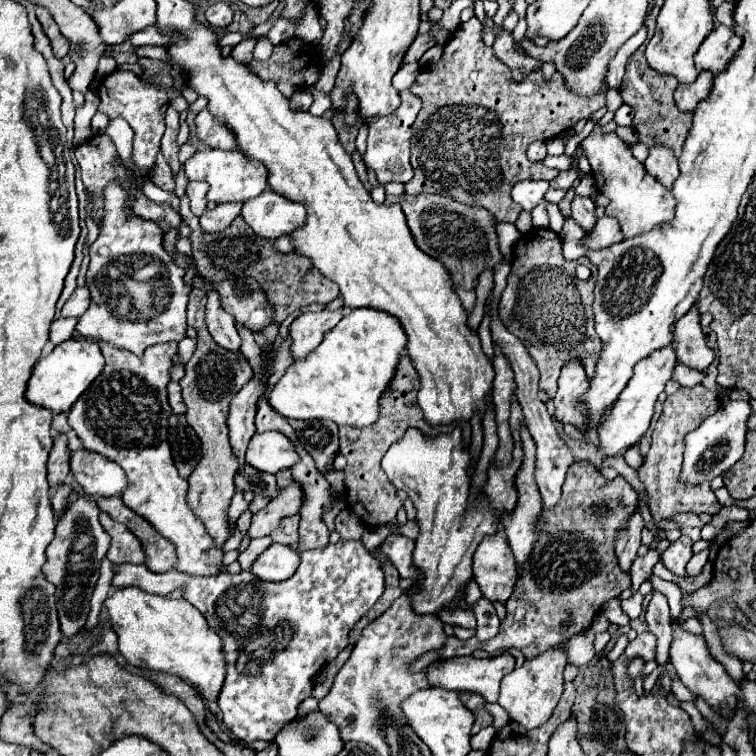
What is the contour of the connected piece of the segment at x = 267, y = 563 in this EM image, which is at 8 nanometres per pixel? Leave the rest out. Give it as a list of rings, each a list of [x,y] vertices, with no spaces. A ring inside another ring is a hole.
[[[271,544],[251,566],[251,572],[265,582],[283,582],[295,574],[299,552],[285,544]]]

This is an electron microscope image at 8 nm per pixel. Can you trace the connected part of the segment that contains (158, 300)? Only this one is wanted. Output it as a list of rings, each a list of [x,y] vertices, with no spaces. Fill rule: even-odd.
[[[109,182],[103,188],[103,218],[99,220],[99,238],[89,246],[89,270],[85,284],[91,292],[91,306],[77,320],[77,332],[83,338],[95,338],[121,350],[131,350],[135,356],[143,356],[147,346],[159,342],[179,342],[185,338],[187,320],[185,306],[189,286],[183,284],[183,270],[171,264],[171,258],[163,250],[163,230],[153,220],[145,220],[127,212],[127,192],[119,182]],[[157,262],[159,274],[169,266],[171,280],[135,280],[139,266]],[[145,282],[163,282],[163,290],[151,290]]]

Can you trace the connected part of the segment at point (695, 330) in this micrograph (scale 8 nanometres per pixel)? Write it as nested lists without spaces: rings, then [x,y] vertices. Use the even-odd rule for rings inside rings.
[[[693,306],[677,324],[673,330],[673,346],[677,352],[677,358],[681,364],[693,368],[693,370],[707,370],[713,362],[713,350],[707,346],[705,336],[699,326],[699,312],[697,306]]]

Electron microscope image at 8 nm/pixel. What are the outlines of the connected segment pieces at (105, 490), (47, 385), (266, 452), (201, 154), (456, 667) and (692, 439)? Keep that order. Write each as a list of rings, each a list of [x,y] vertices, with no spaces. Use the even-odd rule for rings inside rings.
[[[85,448],[71,454],[71,474],[93,498],[121,498],[127,488],[127,476],[119,464]]]
[[[69,338],[59,346],[55,346],[51,354],[39,358],[29,378],[27,398],[29,402],[45,406],[53,412],[67,412],[71,404],[75,404],[75,400],[87,390],[87,386],[101,374],[103,366],[105,366],[105,358],[97,342]]]
[[[263,432],[255,434],[245,452],[245,462],[261,472],[277,474],[281,468],[295,464],[297,452],[287,436],[281,432]]]
[[[199,150],[183,164],[185,176],[189,180],[203,180],[209,184],[207,200],[221,204],[221,202],[245,202],[249,198],[259,196],[265,190],[265,176],[267,170],[257,160],[249,160],[241,154],[241,150]]]
[[[499,654],[493,658],[483,658],[483,660],[477,660],[473,656],[455,656],[455,658],[445,658],[445,660],[437,660],[437,662],[429,664],[425,668],[425,674],[427,674],[427,680],[431,686],[455,690],[455,692],[477,692],[487,702],[497,702],[499,682],[513,668],[515,668],[515,658],[509,654]]]
[[[729,400],[713,416],[703,420],[703,424],[685,436],[685,454],[679,482],[695,486],[701,482],[711,482],[713,478],[727,472],[745,450],[745,420],[751,414],[749,402]]]

